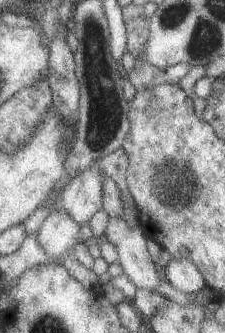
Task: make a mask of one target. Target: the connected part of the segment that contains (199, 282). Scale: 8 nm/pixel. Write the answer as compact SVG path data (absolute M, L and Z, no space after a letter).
M174 259L162 269L170 286L178 291L188 294L200 292L205 286L206 281L200 271L186 259Z

